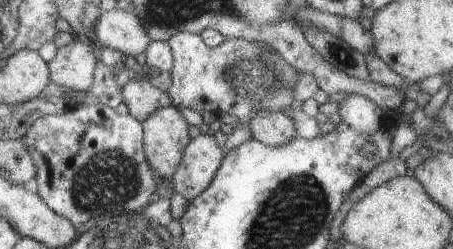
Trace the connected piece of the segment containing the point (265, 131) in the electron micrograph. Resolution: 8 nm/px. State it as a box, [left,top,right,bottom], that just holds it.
[250,112,296,147]

